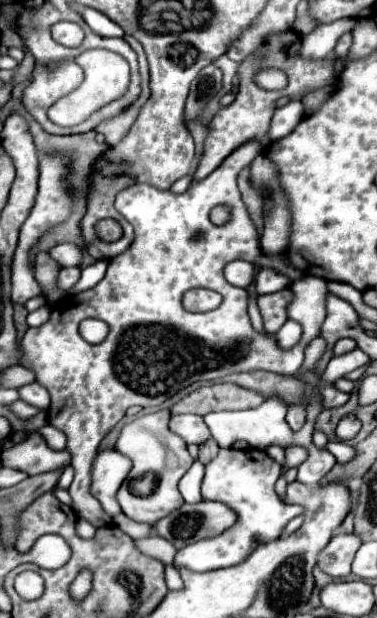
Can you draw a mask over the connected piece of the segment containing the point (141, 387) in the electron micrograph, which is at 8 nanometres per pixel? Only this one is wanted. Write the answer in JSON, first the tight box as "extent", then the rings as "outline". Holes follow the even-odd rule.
{"extent":[20,140,322,526],"outline":[[[250,140],[238,146],[210,176],[192,184],[184,194],[172,194],[156,190],[148,184],[134,184],[116,196],[116,210],[134,226],[134,242],[126,252],[112,258],[108,272],[100,284],[80,294],[66,296],[52,308],[50,320],[38,328],[28,328],[20,342],[20,362],[24,368],[36,374],[36,382],[42,384],[50,394],[48,424],[62,430],[68,438],[68,452],[72,456],[70,466],[74,468],[74,480],[68,488],[72,496],[72,508],[78,518],[86,518],[94,526],[110,524],[110,516],[102,510],[98,500],[90,494],[92,482],[92,464],[98,454],[102,438],[120,422],[130,406],[160,406],[164,400],[174,396],[178,390],[200,382],[200,380],[218,380],[232,372],[250,372],[250,370],[268,370],[276,374],[296,374],[304,362],[306,344],[318,336],[322,324],[306,324],[306,336],[288,352],[276,346],[276,340],[268,334],[258,334],[250,326],[248,315],[248,293],[245,289],[232,286],[224,277],[224,266],[233,260],[244,259],[259,268],[274,268],[286,272],[292,280],[298,280],[300,274],[292,268],[282,254],[262,254],[258,246],[256,228],[246,212],[244,202],[240,200],[240,190],[236,178],[258,154],[262,144]],[[216,206],[230,208],[230,220],[226,224],[212,224],[210,210]],[[196,232],[202,232],[202,238],[192,240]],[[190,288],[212,288],[222,294],[222,304],[216,310],[192,314],[180,306],[180,296]],[[84,318],[98,318],[110,326],[110,332],[104,342],[88,344],[78,334],[78,324]]]}

